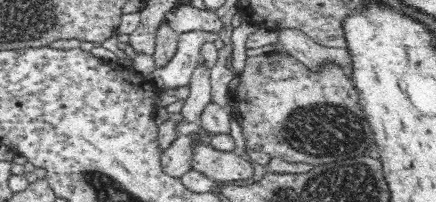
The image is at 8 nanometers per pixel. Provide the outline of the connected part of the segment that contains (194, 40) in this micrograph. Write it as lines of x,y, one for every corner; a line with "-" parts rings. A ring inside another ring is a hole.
192,30
190,33
182,33
179,36
177,50
172,59
164,67
156,68
149,77
156,87
177,90
189,85
193,70
200,62
200,47
205,42
214,42
218,34

